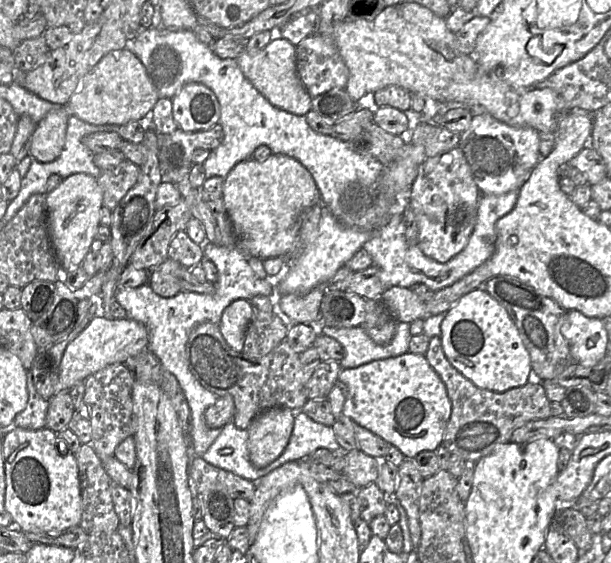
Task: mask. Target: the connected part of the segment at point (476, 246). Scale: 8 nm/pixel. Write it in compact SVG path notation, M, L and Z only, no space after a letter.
M141 29L137 36L126 44L125 49L134 53L141 61L159 98L172 99L182 87L189 83L204 84L216 95L221 107L219 123L223 129L223 140L215 150L211 151L202 164L207 179L215 176L225 178L238 163L251 158L255 149L263 145L269 147L272 154L283 154L298 160L312 175L320 193L321 203L341 224L373 231L372 236L364 243L362 249L370 254L373 261L372 266L380 269L380 279L385 287L411 288L415 284L422 283L435 292L457 282L483 264L494 253L497 238L496 223L510 212L506 211L497 216L495 212L497 201L481 201L480 198L474 229L467 245L458 254L444 263L431 259L423 254L417 245L411 245L406 240L401 215L391 216L392 204L380 192L379 179L384 166L379 160L357 152L351 142L315 132L308 125L304 116L295 115L273 106L244 76L236 59L219 58L212 47L197 39L192 30Z

